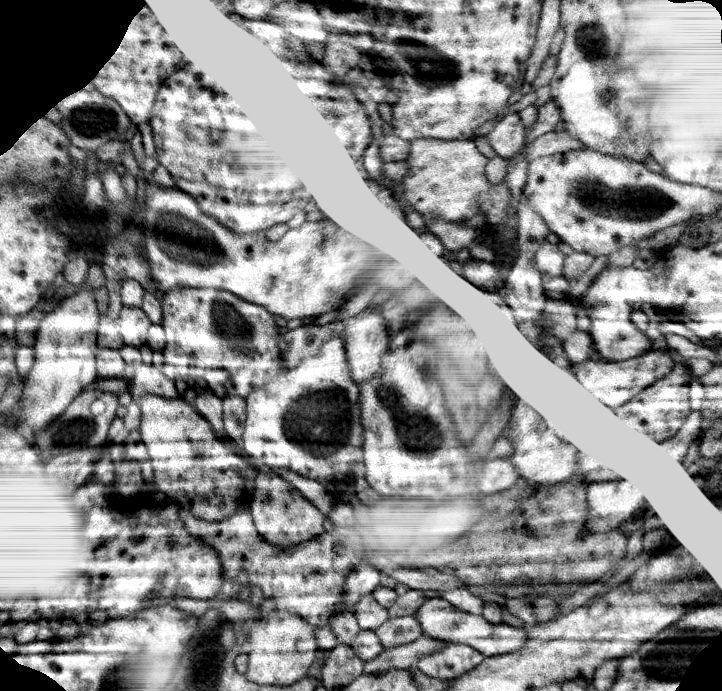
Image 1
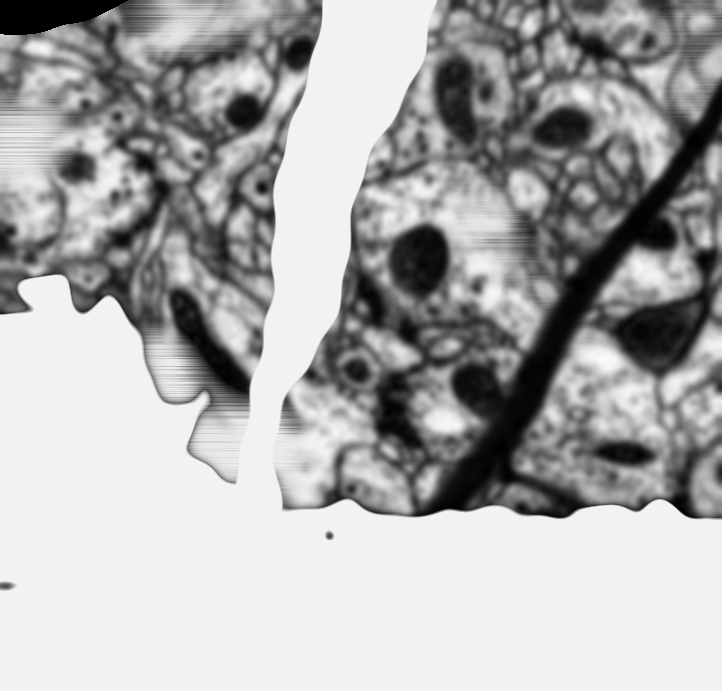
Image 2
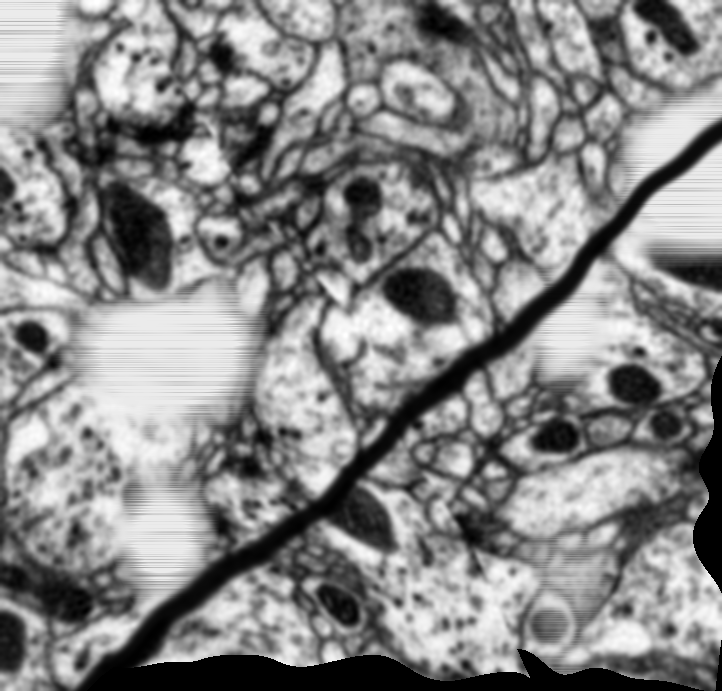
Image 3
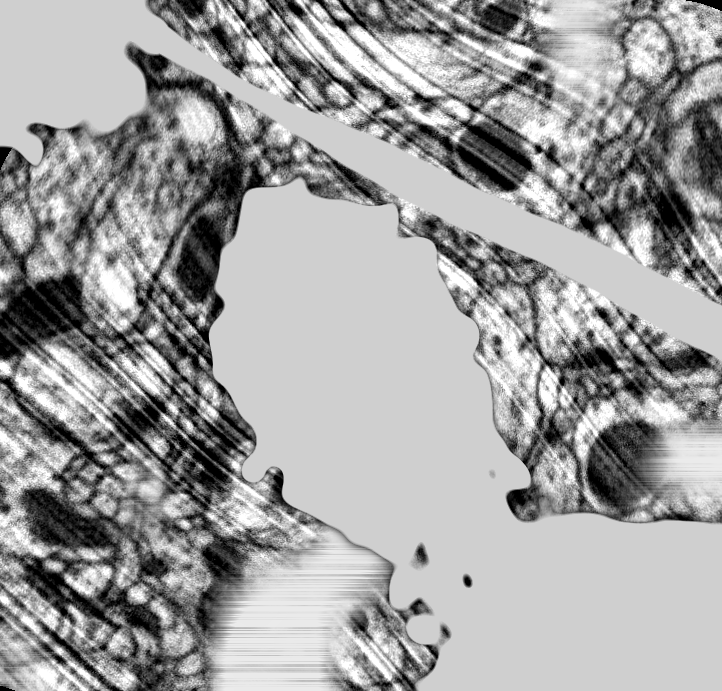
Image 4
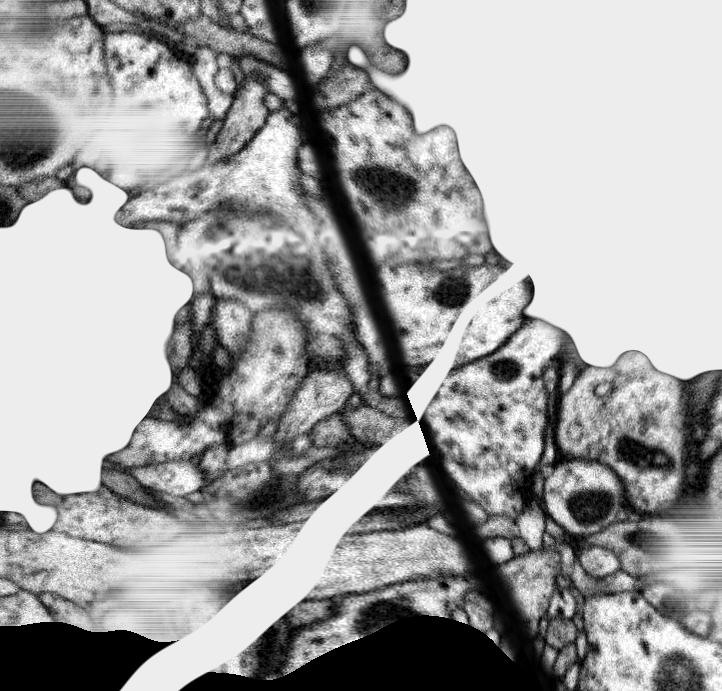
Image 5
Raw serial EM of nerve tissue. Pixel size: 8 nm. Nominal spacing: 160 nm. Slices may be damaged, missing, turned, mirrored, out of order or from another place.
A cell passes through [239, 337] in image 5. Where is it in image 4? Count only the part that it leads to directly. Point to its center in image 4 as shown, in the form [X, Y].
[547, 382]

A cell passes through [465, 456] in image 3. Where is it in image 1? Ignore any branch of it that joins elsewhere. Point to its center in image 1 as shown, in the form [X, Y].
[131, 327]

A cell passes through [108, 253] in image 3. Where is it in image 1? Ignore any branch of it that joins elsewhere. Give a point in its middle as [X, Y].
[550, 143]

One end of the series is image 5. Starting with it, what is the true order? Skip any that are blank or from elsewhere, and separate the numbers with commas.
5, 2, 4, 1, 3

